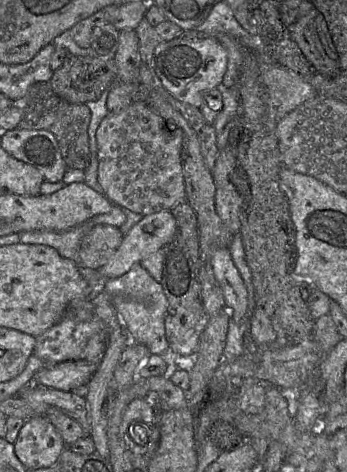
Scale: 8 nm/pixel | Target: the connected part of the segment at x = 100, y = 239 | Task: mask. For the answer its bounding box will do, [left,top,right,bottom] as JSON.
[79,225,123,270]

